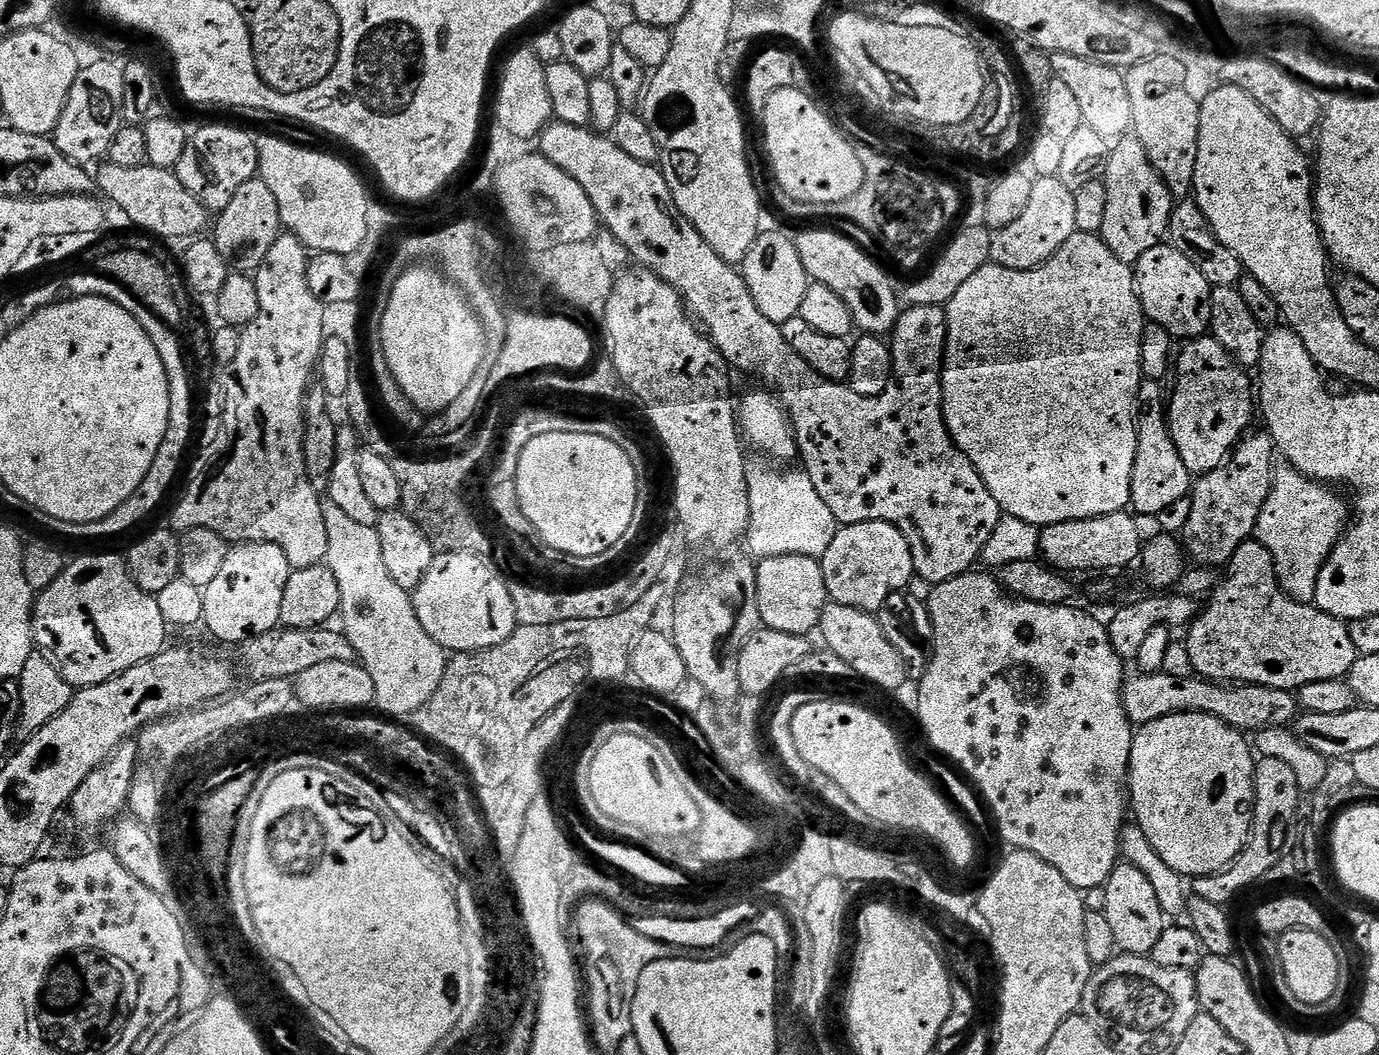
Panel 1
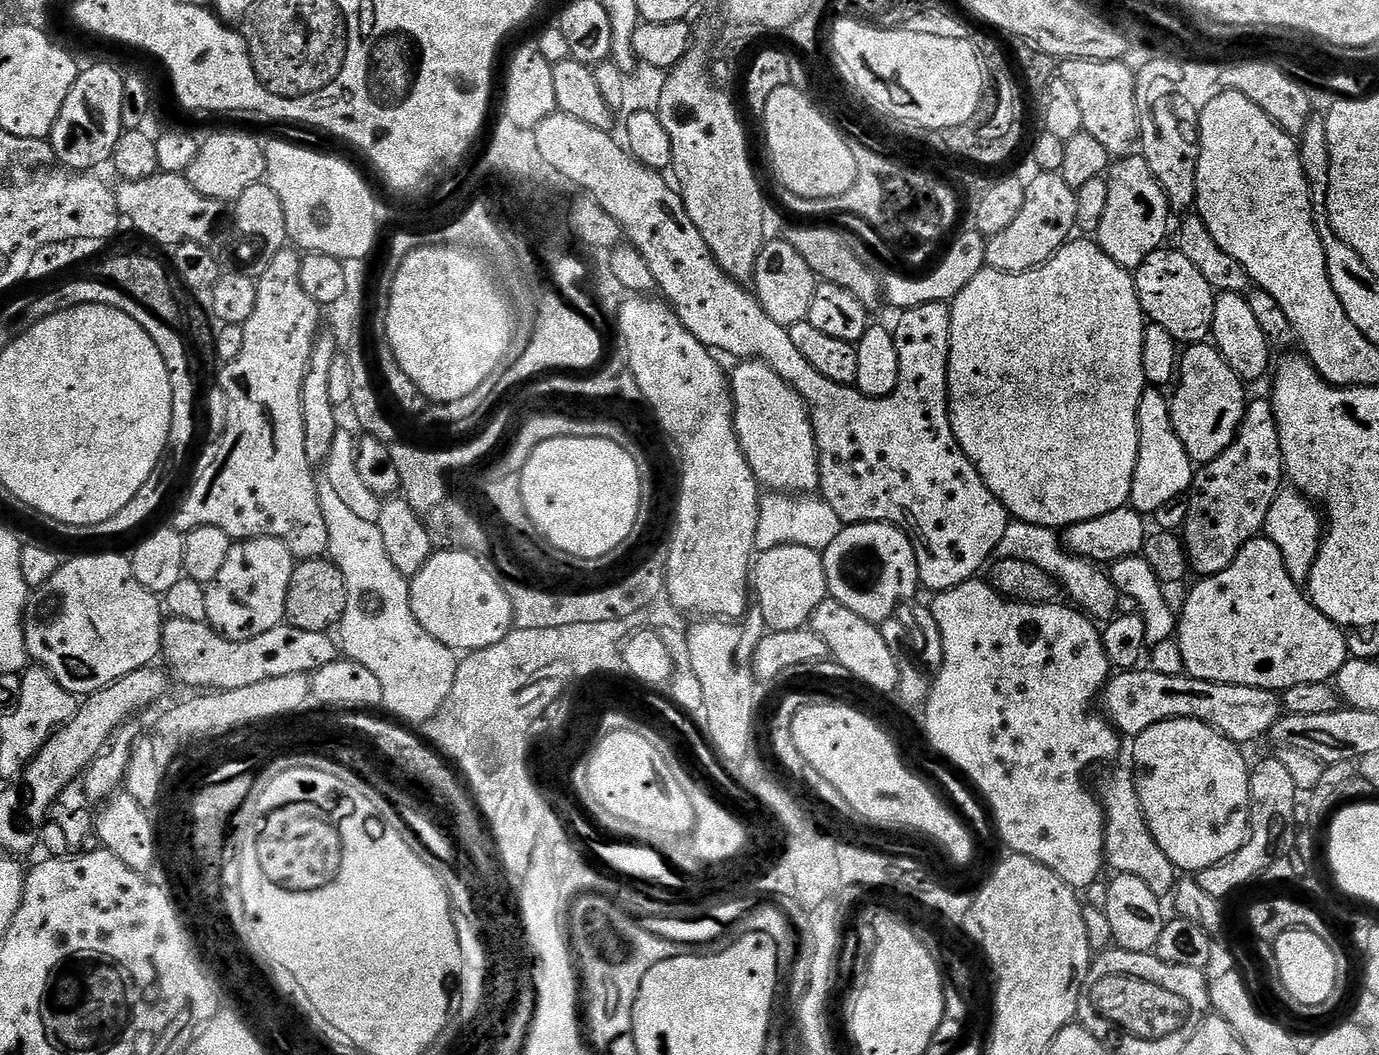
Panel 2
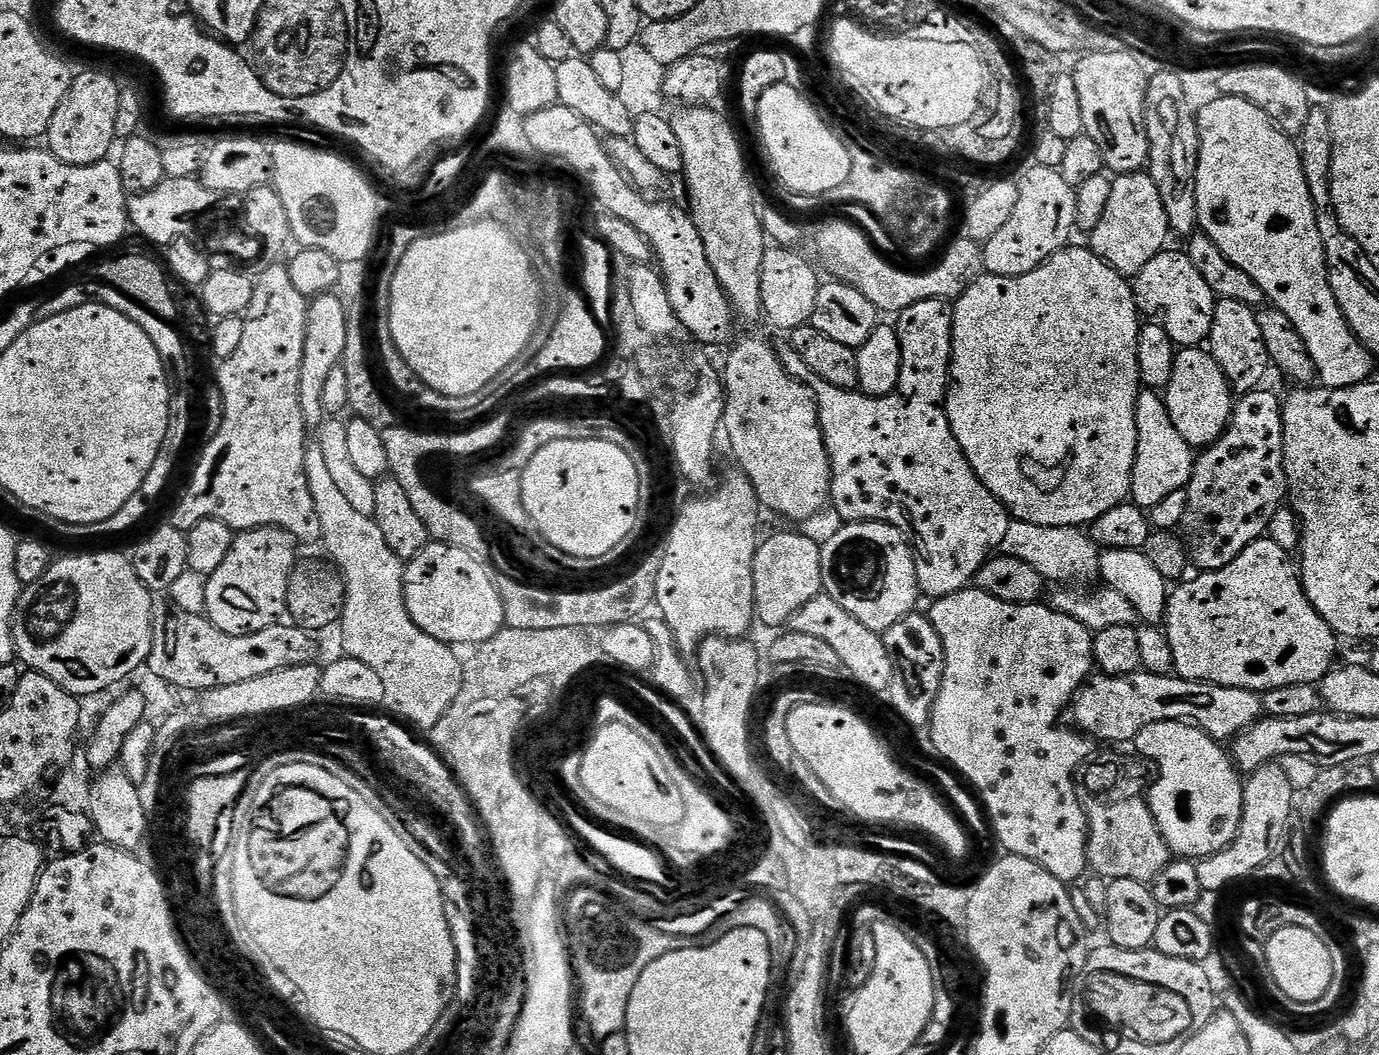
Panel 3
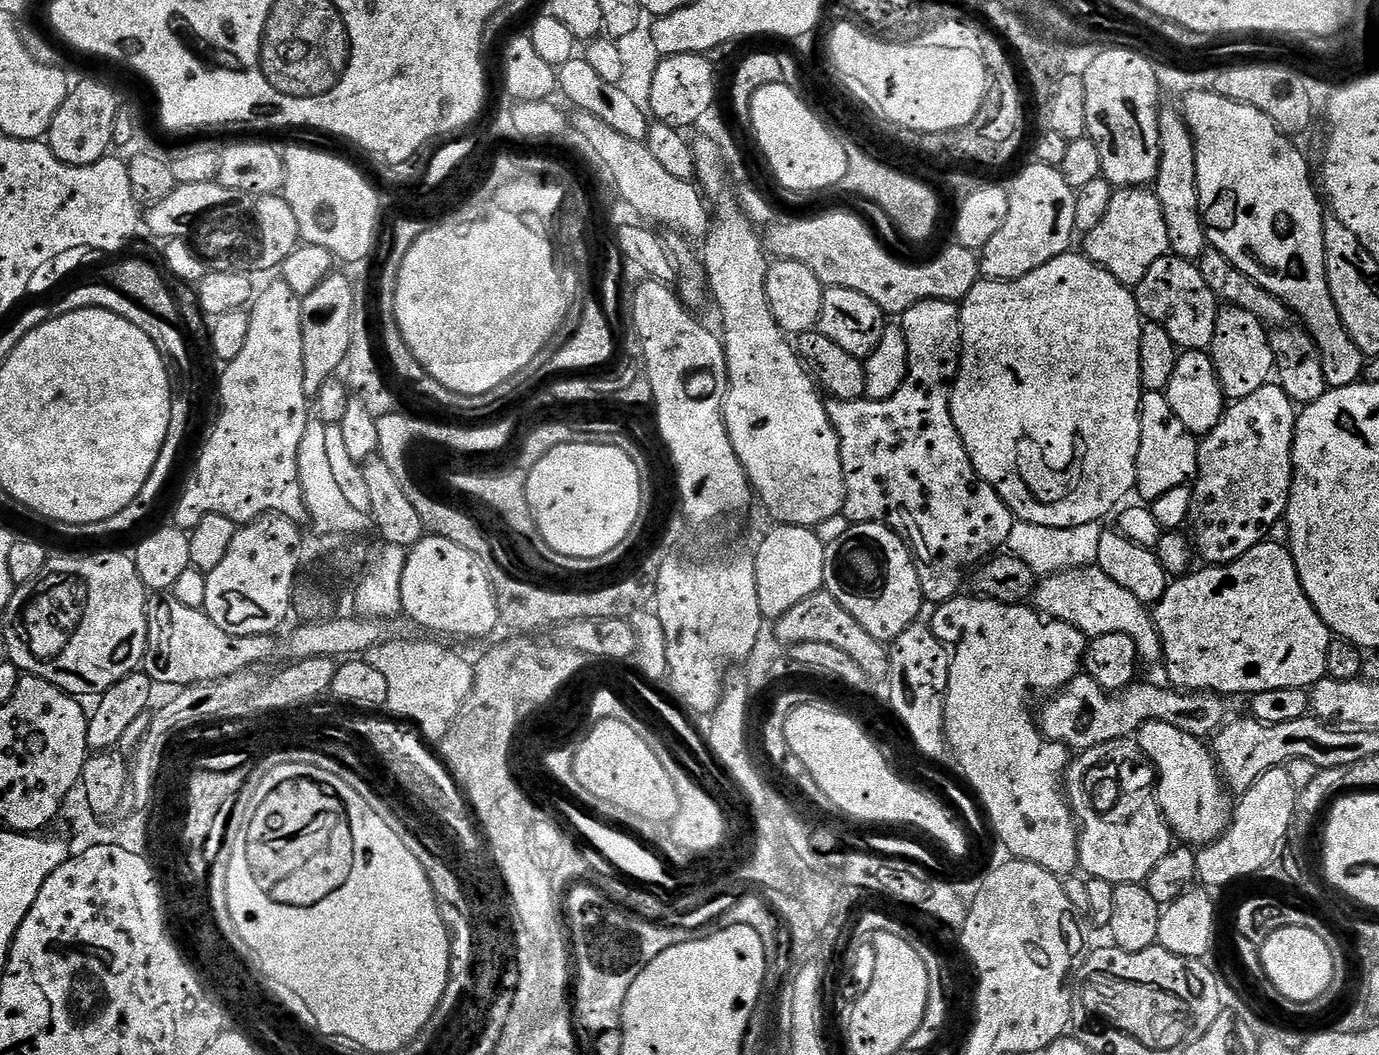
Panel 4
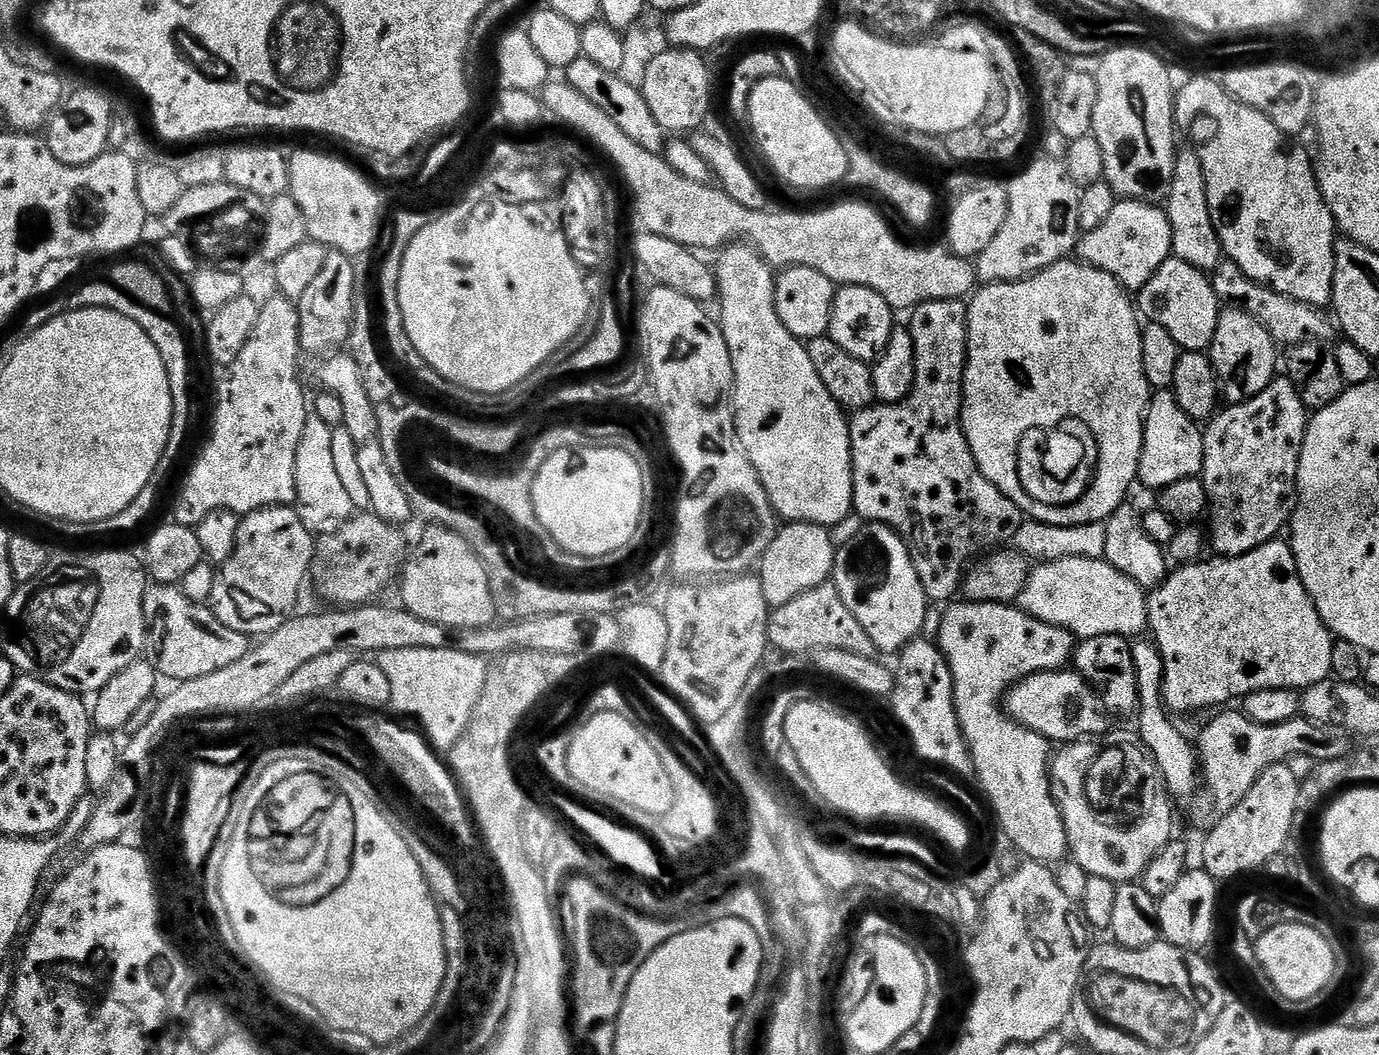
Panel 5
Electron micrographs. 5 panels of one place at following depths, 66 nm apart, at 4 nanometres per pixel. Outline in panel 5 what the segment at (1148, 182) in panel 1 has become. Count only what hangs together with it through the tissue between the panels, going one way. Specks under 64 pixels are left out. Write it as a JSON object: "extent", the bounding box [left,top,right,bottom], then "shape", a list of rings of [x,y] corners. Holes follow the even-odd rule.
{"extent":[1075,199,1172,293],"shape":[[[1117,199],[1114,211],[1107,216],[1106,222],[1102,222],[1098,230],[1090,230],[1081,235],[1075,255],[1091,268],[1110,274],[1129,293],[1139,293],[1140,289],[1146,286],[1146,282],[1154,278],[1158,266],[1162,266],[1162,262],[1166,262],[1172,256],[1172,231],[1168,213],[1163,207],[1147,204],[1141,200]]]}

